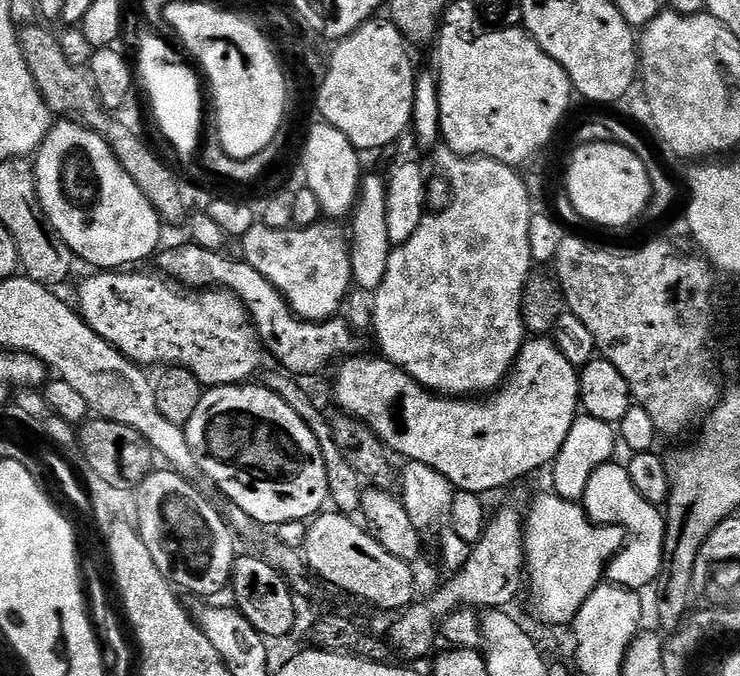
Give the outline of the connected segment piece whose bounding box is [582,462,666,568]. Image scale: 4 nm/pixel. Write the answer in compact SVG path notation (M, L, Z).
M609 462L594 470L586 486L582 507L596 524L616 524L627 533L626 543L618 557L619 563L624 563L628 568L640 568L643 564L654 563L655 560L663 561L666 556L665 513L657 505L646 502L646 498L642 498L638 490L634 490L634 482L630 482L627 467L623 463L616 463Z

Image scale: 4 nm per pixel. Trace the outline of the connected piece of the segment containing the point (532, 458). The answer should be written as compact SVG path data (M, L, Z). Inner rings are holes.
M548 338L525 339L524 345L521 346L520 352L516 356L516 362L512 366L512 371L508 374L508 379L499 388L495 389L494 394L489 395L487 398L453 398L451 396L441 396L437 393L429 392L418 381L407 376L401 368L396 367L395 364L391 364L389 360L383 358L371 360L368 356L360 355L353 354L347 357L335 369L335 371L337 370L336 381L332 384L332 392L336 395L336 404L338 406L336 408L341 413L348 413L348 415L353 416L355 419L361 420L383 442L389 453L396 456L397 454L404 456L403 459L405 461L412 461L433 467L434 470L444 475L456 490L485 494L484 492L492 492L495 488L504 488L507 484L512 484L515 480L520 480L523 476L528 476L531 472L538 471L539 468L545 467L544 469L547 469L555 461L556 455L562 450L562 446L566 442L566 438L570 434L570 430L574 426L576 417L582 408L580 402L580 373L578 368L567 361L562 354L562 350L558 350L555 342Z

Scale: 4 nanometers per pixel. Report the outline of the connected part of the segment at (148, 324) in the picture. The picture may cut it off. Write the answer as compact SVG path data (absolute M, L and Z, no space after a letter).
M100 270L89 280L84 280L80 284L80 306L78 305L78 313L81 319L88 324L90 330L94 330L95 334L101 336L106 342L110 343L124 355L127 360L133 364L141 366L149 366L148 364L160 364L159 366L175 366L177 368L185 368L193 372L205 386L223 386L225 384L242 384L253 379L252 376L264 364L264 356L266 360L266 349L260 343L260 337L256 335L256 329L250 323L248 310L244 303L241 302L232 292L227 290L181 290L171 279L165 278L163 275L155 274L151 276L148 272L136 272L140 270Z

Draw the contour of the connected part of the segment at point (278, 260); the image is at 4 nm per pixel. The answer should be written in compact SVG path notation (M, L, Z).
M258 222L242 238L242 259L284 295L288 307L300 319L330 320L339 313L336 311L343 306L348 287L354 284L349 237L340 227L336 222L317 222L305 228L272 228L265 222Z

